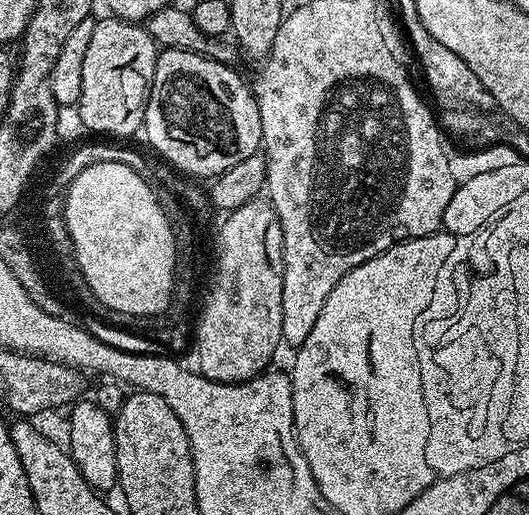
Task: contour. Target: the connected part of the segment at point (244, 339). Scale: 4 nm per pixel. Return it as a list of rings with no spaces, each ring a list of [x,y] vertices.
[[[263,198],[251,199],[236,211],[223,216],[220,236],[216,239],[216,276],[212,279],[212,292],[204,303],[200,324],[194,327],[194,351],[201,375],[216,383],[244,383],[261,371],[269,370],[270,361],[277,358],[282,347],[282,225],[272,204]]]

